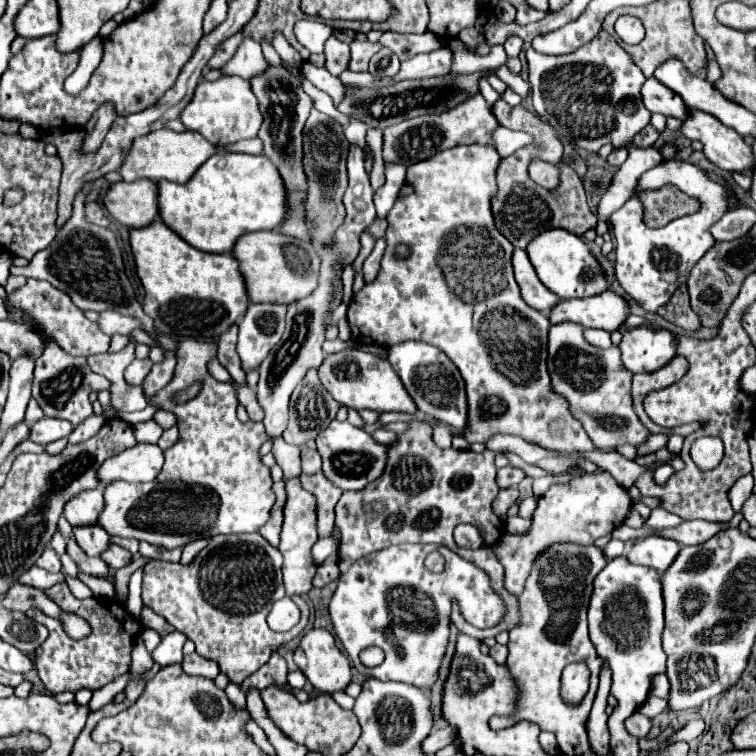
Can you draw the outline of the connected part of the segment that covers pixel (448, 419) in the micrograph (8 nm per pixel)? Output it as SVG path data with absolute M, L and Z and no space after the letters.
M408 340L402 344L396 344L390 348L388 362L404 382L406 390L418 404L420 412L432 414L434 418L454 426L454 428L464 428L466 426L466 392L464 392L464 380L458 372L458 368L452 364L452 360L436 346L430 346L426 342L418 340Z

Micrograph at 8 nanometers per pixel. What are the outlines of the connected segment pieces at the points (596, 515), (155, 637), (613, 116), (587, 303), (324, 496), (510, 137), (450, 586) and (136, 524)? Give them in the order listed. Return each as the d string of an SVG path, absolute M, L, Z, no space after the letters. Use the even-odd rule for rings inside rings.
M607 471L584 474L566 484L550 486L538 498L538 508L534 510L532 516L534 522L532 530L524 536L506 534L502 538L502 544L494 546L494 552L498 552L498 560L502 560L502 566L506 568L508 592L516 596L524 592L524 582L530 576L534 560L552 544L566 544L566 542L580 546L594 544L596 538L606 536L614 528L618 528L628 516L630 508L632 508L632 500L628 496L628 490L622 488Z
M146 628L146 630L142 632L142 640L144 640L148 652L152 652L152 650L160 644L160 634L158 634L156 630L152 630L152 628Z
M600 32L590 44L574 54L546 56L536 50L526 52L530 66L530 86L534 110L558 132L582 150L598 152L604 144L628 148L632 138L650 124L650 112L642 104L640 86L644 74L634 66L630 54L608 34Z
M608 290L590 298L562 300L550 312L550 322L558 324L562 320L578 322L586 328L602 328L608 332L618 330L630 316L630 304L616 292Z
M324 472L306 474L306 490L318 498L318 534L330 536L334 530L334 506L342 496L342 488L334 486Z
M504 126L498 128L498 132L494 134L494 142L496 142L496 150L502 158L514 154L518 148L524 148L524 146L530 146L534 144L534 138L526 132L514 132L514 130L508 130Z
M398 544L364 556L340 576L330 600L330 618L360 674L428 688L436 680L448 644L452 602L458 602L462 616L480 629L497 625L506 614L506 604L494 592L490 576L476 564L460 558L442 544ZM432 550L442 552L446 558L446 568L440 574L428 572L424 566L424 558ZM366 646L384 650L386 658L380 666L366 668L360 662L358 652Z
M180 340L176 350L176 372L174 380L158 394L150 404L164 404L166 410L174 412L178 416L178 430L180 438L178 442L166 450L166 462L162 472L156 480L144 482L144 484L128 484L128 482L114 482L106 486L104 500L106 506L100 516L100 526L110 536L122 536L122 538L136 538L146 540L154 546L172 550L182 548L192 540L198 538L212 538L216 534L240 534L240 532L258 532L260 526L264 526L270 518L270 510L276 502L276 496L272 492L272 476L270 468L262 464L260 446L268 440L268 434L264 430L262 422L240 422L236 416L236 388L232 384L224 384L214 380L208 374L208 360L216 356L216 342L212 340ZM200 382L202 388L198 396L194 396L188 402L174 402L174 390L190 388L192 384Z

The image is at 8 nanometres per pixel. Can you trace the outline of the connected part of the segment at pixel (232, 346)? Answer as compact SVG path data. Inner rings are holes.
M234 324L234 328L230 328L230 332L222 334L218 340L218 360L236 382L244 384L246 374L242 372L242 366L240 366L240 358L236 352L236 340L238 340L238 326Z

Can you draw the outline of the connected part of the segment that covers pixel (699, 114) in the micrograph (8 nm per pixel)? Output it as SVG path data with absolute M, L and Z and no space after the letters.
M688 106L688 114L682 120L680 130L686 138L702 142L706 158L722 170L750 172L750 168L754 168L752 148L742 136L738 136L738 132L726 128L712 114Z

